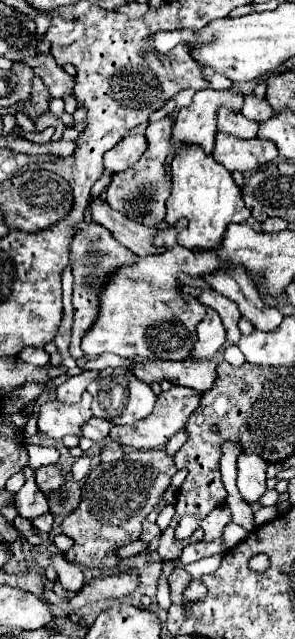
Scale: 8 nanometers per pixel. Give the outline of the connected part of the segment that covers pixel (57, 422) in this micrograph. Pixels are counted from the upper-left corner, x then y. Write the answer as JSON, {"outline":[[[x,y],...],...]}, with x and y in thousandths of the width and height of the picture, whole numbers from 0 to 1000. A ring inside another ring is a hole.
{"outline":[[[281,613],[261,632],[214,632],[200,626],[166,626],[132,642],[132,673],[173,685],[207,689],[220,679],[268,682],[275,667],[315,651],[308,617]]]}

